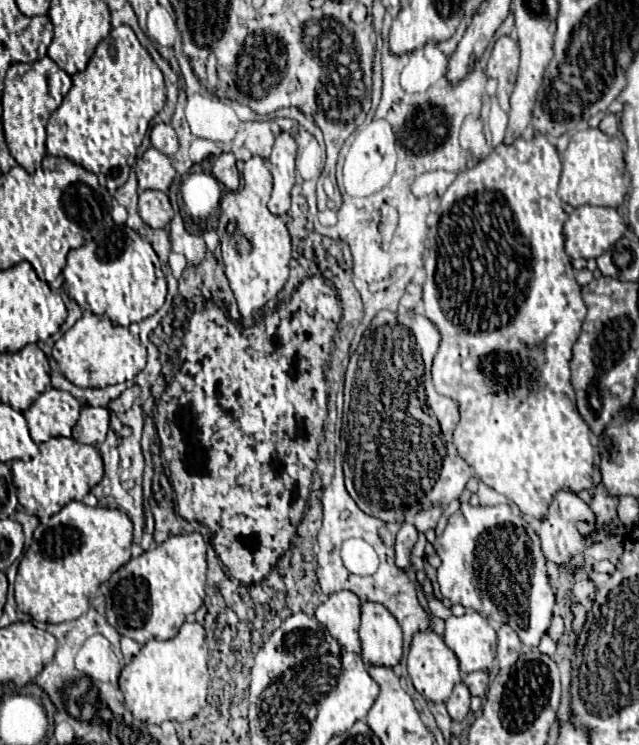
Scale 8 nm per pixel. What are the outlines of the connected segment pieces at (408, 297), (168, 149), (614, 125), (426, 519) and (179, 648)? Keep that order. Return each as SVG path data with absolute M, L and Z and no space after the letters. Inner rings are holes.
M411 283L402 297L402 306L406 306L408 310L422 314L424 313L422 296L422 288L415 283Z
M158 122L152 130L150 130L150 140L152 140L152 146L166 154L166 156L172 156L176 154L178 150L178 138L176 138L176 132L170 124L164 124L164 122Z
M606 114L598 126L604 134L608 136L616 136L618 134L618 118L614 114Z
M442 508L422 510L422 512L418 512L416 518L414 518L414 526L418 528L418 532L426 532L426 530L430 530L430 528L436 528L440 514L442 514Z
M184 622L178 636L172 640L150 640L120 674L120 690L124 694L126 708L136 720L148 724L162 724L166 720L186 722L194 718L207 705L210 676L206 664L206 630L198 622Z

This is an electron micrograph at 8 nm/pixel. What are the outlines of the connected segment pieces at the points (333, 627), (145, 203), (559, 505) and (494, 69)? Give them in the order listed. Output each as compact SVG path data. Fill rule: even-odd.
M348 590L330 594L324 604L316 608L316 618L328 628L334 640L348 652L360 654L360 598Z
M144 190L140 192L138 214L150 228L166 228L168 220L172 220L174 216L174 210L164 192Z
M560 490L560 492L554 494L550 508L548 508L548 514L544 516L542 526L538 530L538 536L540 536L540 542L542 542L542 552L546 554L548 560L552 560L556 564L568 564L574 554L592 552L588 538L580 536L580 532L576 528L576 520L588 520L588 516L592 516L592 512L588 512L588 504L582 502L578 494L568 492L568 490Z
M502 36L496 40L492 56L488 60L488 70L490 76L498 80L498 90L496 98L498 104L504 112L510 110L510 94L516 84L516 72L518 72L518 42L512 40L510 36Z

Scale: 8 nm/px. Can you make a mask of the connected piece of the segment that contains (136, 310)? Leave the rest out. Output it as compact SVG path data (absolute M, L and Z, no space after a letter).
M120 226L114 228L114 234L108 236L102 242L88 242L72 252L68 252L68 264L63 270L64 282L62 288L64 292L78 302L82 310L90 310L98 316L106 316L112 320L112 324L120 326L130 326L132 322L142 322L144 318L152 316L158 308L162 308L164 298L166 298L166 278L162 274L158 256L152 246L140 238L132 228Z

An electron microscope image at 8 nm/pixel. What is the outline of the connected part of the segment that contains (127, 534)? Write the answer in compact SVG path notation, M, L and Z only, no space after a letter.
M76 500L68 502L58 514L50 518L48 524L40 524L34 530L34 542L24 552L14 582L14 596L18 608L44 624L60 624L86 614L90 598L94 596L98 586L110 580L110 576L130 560L130 546L132 546L132 520L128 518L126 512L100 506L90 508L84 502Z

